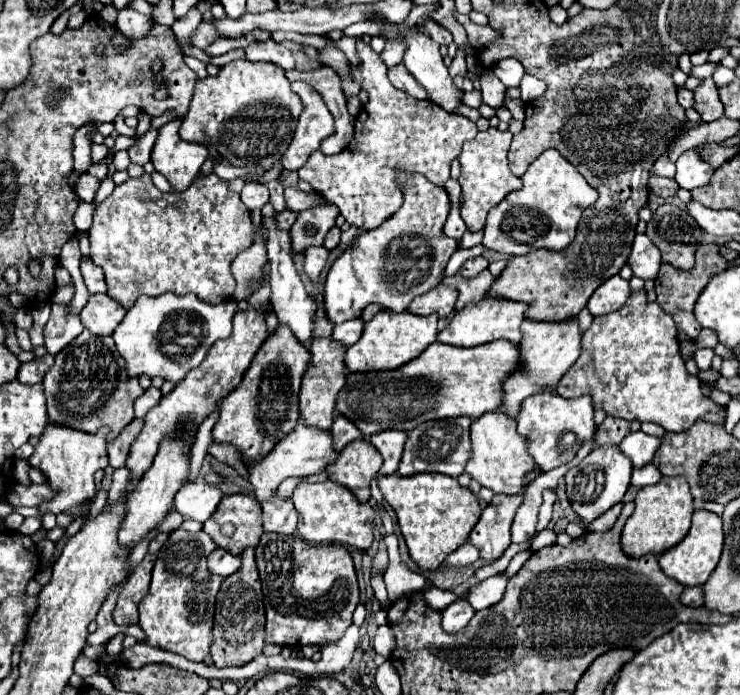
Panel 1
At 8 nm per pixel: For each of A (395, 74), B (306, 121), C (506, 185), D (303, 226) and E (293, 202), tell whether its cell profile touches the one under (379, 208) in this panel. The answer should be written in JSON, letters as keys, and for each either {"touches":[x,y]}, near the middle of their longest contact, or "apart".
{"A":{"touches":[402,91]},"B":{"touches":[306,161]},"C":{"touches":[465,142]},"D":{"touches":[336,206]},"E":{"touches":[321,195]}}

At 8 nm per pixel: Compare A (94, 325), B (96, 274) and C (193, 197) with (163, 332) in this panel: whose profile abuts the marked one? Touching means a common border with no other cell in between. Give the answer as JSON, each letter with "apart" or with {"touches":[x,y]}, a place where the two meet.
{"A":{"touches":[119,322]},"B":"apart","C":{"touches":[179,294]}}

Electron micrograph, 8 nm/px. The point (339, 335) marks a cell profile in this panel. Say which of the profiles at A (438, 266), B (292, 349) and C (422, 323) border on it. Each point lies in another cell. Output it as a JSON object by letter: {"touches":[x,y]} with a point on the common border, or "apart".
{"A":{"touches":[346,320]},"B":"apart","C":{"touches":[359,338]}}

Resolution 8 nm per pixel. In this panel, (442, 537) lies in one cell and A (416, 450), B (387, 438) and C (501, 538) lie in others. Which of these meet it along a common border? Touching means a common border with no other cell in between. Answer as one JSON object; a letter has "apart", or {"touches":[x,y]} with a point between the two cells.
{"A":{"touches":[425,472]},"B":{"touches":[388,474]},"C":{"touches":[474,525]}}

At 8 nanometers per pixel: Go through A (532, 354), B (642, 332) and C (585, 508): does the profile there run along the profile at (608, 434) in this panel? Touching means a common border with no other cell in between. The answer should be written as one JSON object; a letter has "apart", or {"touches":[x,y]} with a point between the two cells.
{"A":"apart","B":{"touches":[623,418]},"C":{"touches":[607,444]}}

